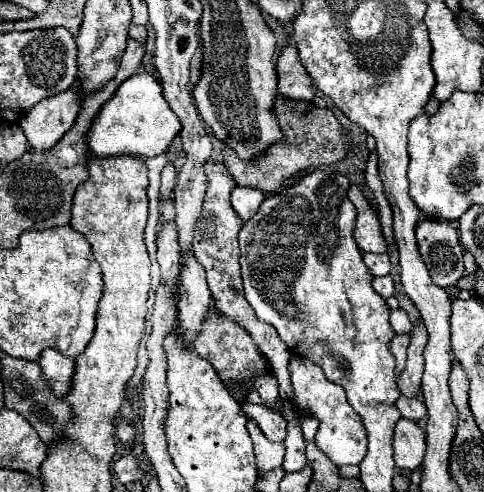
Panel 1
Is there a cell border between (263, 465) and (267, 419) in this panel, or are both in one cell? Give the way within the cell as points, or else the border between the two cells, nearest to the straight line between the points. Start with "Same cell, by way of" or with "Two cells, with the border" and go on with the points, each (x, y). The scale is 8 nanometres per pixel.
Two cells, with the border (249, 419), (253, 418), (258, 423), (258, 426), (260, 426), (260, 428), (264, 431), (264, 434), (272, 442), (283, 443)

